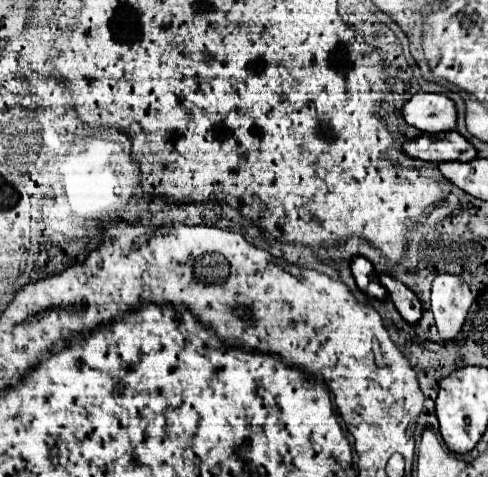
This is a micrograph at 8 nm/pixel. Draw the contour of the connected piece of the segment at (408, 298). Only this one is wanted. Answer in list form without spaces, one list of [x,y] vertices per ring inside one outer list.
[[[382,274],[382,276],[380,276],[380,282],[386,286],[388,296],[390,296],[390,300],[394,302],[396,310],[400,312],[400,316],[402,316],[408,324],[416,324],[416,322],[422,318],[422,304],[420,304],[420,300],[416,298],[416,294],[414,294],[410,288],[406,288],[402,282],[394,280],[394,278],[388,276],[388,274]]]

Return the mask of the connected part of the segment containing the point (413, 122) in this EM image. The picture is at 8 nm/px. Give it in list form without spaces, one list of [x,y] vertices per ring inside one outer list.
[[[418,92],[402,108],[404,120],[420,132],[440,134],[456,126],[456,106],[446,94]]]

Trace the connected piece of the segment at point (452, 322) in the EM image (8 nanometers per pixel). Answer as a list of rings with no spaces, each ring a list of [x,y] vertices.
[[[438,274],[434,278],[432,312],[442,340],[452,340],[460,332],[472,302],[472,292],[460,276]]]

